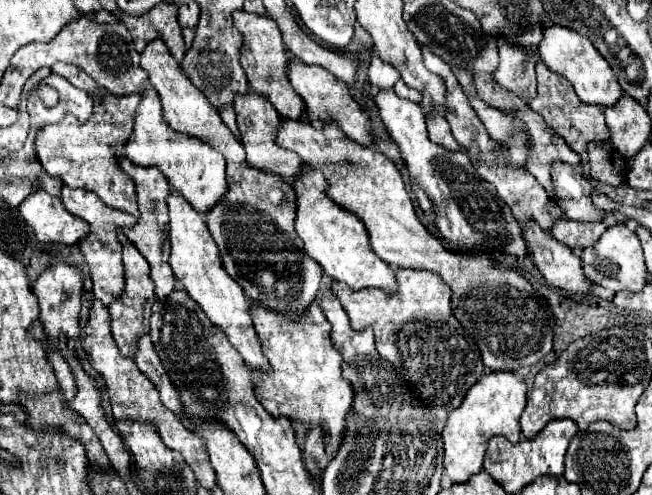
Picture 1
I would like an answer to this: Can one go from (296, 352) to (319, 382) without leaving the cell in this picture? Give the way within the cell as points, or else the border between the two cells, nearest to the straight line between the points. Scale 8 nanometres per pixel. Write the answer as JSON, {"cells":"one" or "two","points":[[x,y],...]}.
{"cells":"one","points":[[310,369]]}

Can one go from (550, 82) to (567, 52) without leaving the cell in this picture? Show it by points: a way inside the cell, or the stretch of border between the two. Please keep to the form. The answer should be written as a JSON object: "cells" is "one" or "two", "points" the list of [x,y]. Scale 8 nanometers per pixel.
{"cells":"two","points":[[538,60],[543,61],[543,64],[551,72],[564,76],[575,89],[581,102],[596,104],[602,107]]}

